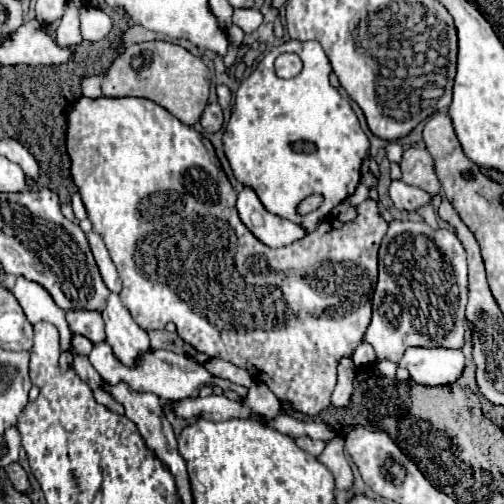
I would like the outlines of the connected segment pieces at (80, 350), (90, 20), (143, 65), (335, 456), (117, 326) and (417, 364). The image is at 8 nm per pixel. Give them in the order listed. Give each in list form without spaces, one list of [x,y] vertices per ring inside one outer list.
[[[72,335],[72,339],[70,339],[70,353],[72,355],[84,355],[84,357],[88,357],[88,353],[92,351],[93,343],[88,341],[86,337],[82,337],[82,335]]]
[[[80,7],[80,23],[82,23],[80,31],[86,41],[100,41],[112,29],[110,17],[104,11],[92,7]]]
[[[152,41],[152,43],[140,43],[130,45],[108,69],[108,73],[102,77],[102,95],[104,97],[144,97],[158,105],[162,105],[166,111],[170,111],[174,117],[178,117],[184,125],[196,125],[202,117],[204,107],[208,105],[208,93],[210,93],[210,71],[204,65],[204,61],[192,53],[188,53],[184,47],[166,43],[166,41]]]
[[[334,437],[326,443],[324,451],[316,457],[322,465],[326,465],[334,479],[336,479],[336,489],[350,489],[352,487],[352,471],[350,471],[350,465],[344,457],[344,439],[342,437]]]
[[[116,293],[108,295],[106,307],[100,311],[100,315],[106,329],[106,343],[114,349],[114,355],[124,365],[132,367],[136,357],[150,349],[148,333],[136,325]]]
[[[412,347],[404,353],[404,357],[398,363],[400,367],[408,369],[410,377],[428,387],[438,385],[452,385],[460,379],[464,371],[464,353],[454,349],[422,349]]]

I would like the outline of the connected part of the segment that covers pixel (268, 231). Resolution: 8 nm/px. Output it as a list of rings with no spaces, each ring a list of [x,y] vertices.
[[[244,187],[238,193],[236,207],[242,223],[268,247],[286,247],[308,235],[308,231],[302,229],[302,225],[268,213],[254,189],[250,187]]]

